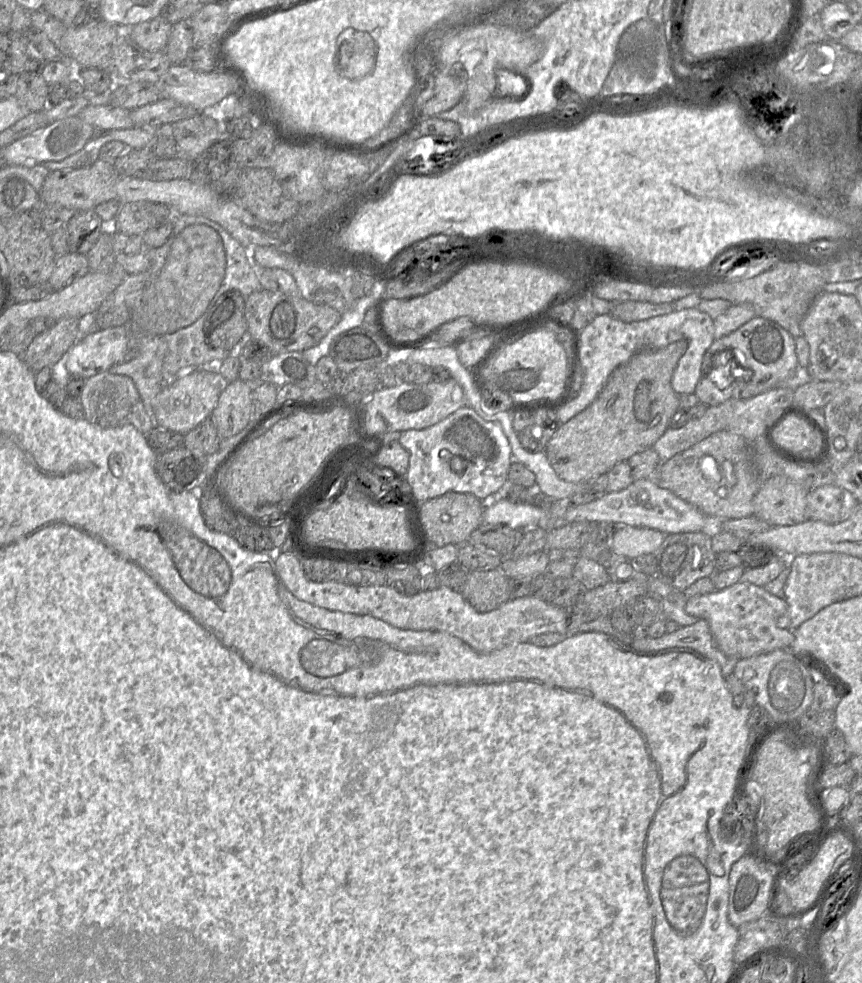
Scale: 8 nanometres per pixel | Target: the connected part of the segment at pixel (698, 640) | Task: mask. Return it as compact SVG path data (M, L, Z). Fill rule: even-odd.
M699 619L690 626L684 626L672 633L666 633L660 638L633 639L631 646L637 651L655 652L666 648L691 648L707 659L719 664L723 677L733 673L737 659L724 655L718 648L709 624Z

